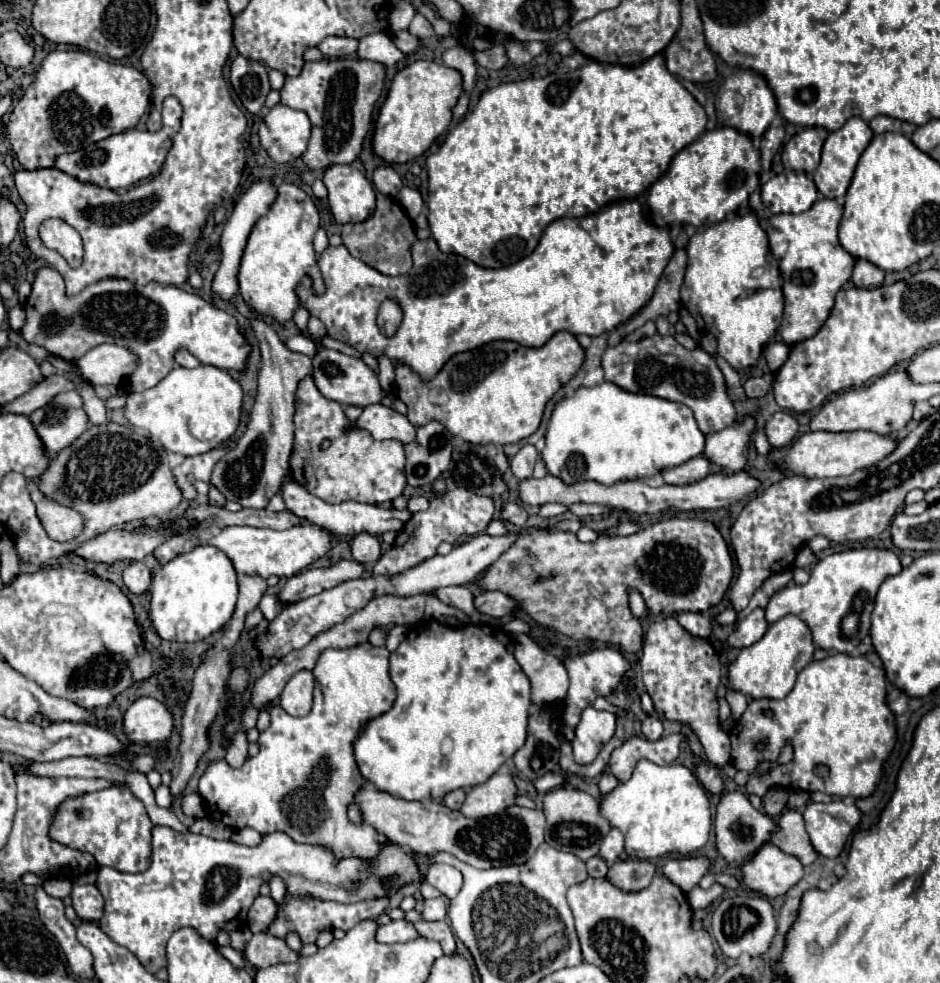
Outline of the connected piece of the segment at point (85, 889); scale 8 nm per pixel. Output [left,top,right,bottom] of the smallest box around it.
[70,883,104,922]

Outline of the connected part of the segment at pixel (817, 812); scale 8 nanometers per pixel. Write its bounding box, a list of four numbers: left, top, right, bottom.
[802,800,860,858]

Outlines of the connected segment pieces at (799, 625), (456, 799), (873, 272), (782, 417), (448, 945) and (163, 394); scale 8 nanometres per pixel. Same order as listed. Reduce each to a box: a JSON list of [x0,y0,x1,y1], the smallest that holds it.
[[728,614,816,698],[444,788,466,808],[852,260,884,288],[764,412,798,450],[432,922,456,956],[124,364,242,456]]

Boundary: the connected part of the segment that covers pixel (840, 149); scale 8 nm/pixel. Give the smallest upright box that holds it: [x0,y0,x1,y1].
[814,118,874,200]

